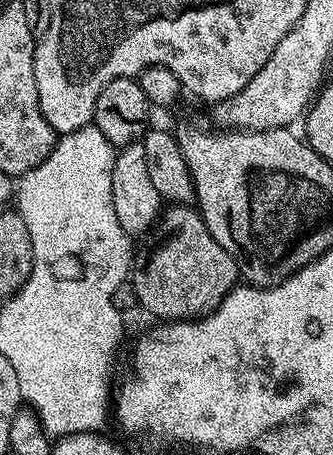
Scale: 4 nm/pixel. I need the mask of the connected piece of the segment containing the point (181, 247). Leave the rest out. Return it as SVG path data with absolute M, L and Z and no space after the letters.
M168 204L160 212L153 229L154 232L163 234L140 257L138 254L134 258L129 274L129 284L135 293L138 308L152 313L160 322L194 319L216 309L240 280L239 268L229 255L229 251L222 249L213 239L213 235L209 235L198 208Z

